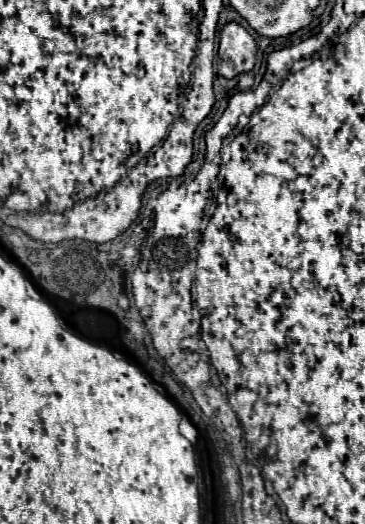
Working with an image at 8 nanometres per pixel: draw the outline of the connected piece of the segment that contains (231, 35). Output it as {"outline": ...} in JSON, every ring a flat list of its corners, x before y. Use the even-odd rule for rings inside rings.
{"outline":[[228,23,220,31,218,57,218,75,232,79,240,73,252,71,256,61,256,43,242,25]]}

